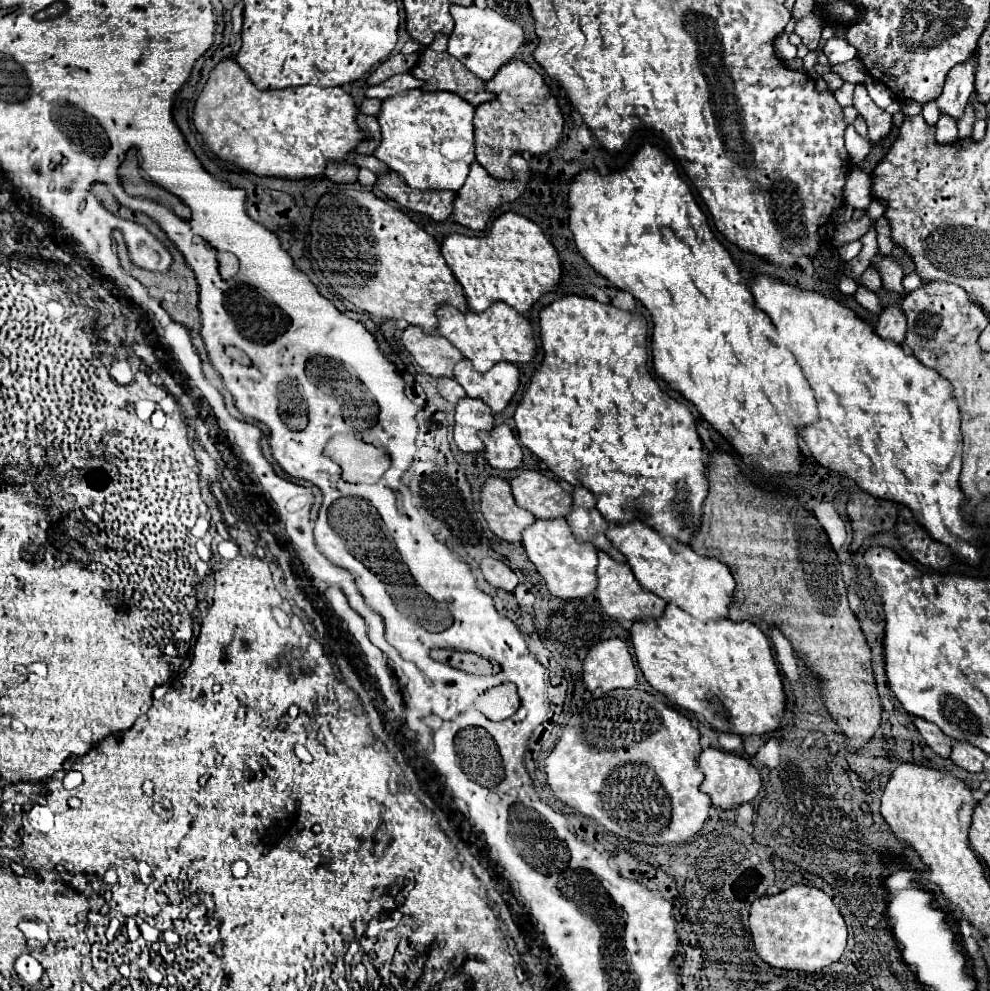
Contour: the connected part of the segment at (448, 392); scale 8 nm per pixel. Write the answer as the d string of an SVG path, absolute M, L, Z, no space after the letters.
M445 377L443 379L437 379L437 389L439 389L441 397L447 399L449 403L457 403L459 399L465 397L463 387L455 379L445 379Z

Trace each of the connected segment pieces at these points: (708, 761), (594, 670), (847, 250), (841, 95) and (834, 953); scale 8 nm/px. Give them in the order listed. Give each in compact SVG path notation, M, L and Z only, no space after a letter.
M713 747L703 749L703 753L699 757L699 767L705 773L705 781L701 783L701 791L711 797L711 803L717 809L723 809L723 811L735 809L743 803L749 803L759 791L759 783L761 783L759 771L747 759L743 759L735 753L727 753L727 751L713 749Z
M607 639L583 659L583 683L589 691L611 691L637 685L637 667L623 639Z
M852 241L840 247L838 249L838 253L840 259L843 262L849 262L860 253L861 249L862 249L862 244L860 241Z
M843 83L843 87L837 89L833 95L841 103L841 107L847 107L847 105L853 103L853 85L851 83Z
M795 885L773 897L755 899L749 913L749 929L755 953L771 967L783 971L815 973L835 963L847 941L847 925L835 903L815 887Z

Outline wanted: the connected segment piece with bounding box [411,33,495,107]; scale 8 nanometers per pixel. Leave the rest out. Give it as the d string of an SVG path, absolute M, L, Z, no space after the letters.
M435 35L433 45L429 45L427 49L421 51L419 63L417 67L411 71L411 75L415 75L417 79L421 79L425 85L425 91L449 91L449 93L457 93L459 97L463 97L465 101L469 101L473 107L479 107L481 103L487 103L491 99L495 99L495 95L485 91L485 83L483 79L479 79L477 75L473 75L471 71L467 71L467 67L463 67L463 63L459 63L455 57L451 57L447 53L447 37L445 35Z

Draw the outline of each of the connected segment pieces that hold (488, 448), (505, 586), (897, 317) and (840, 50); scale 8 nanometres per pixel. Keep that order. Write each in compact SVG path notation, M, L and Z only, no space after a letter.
M497 425L489 433L481 435L485 443L485 459L495 469L517 469L521 465L521 445L507 425Z
M485 557L481 561L481 571L483 571L483 577L487 579L487 583L495 589L513 591L517 587L517 575L499 559Z
M891 305L891 307L885 307L883 313L879 315L875 333L877 333L881 339L891 339L891 341L903 345L905 329L907 329L905 313L901 311L899 305Z
M831 37L825 47L823 47L823 53L827 55L829 59L829 65L839 65L839 63L845 63L845 61L851 61L857 57L855 53L855 47L851 47L847 41L843 41L841 37Z

